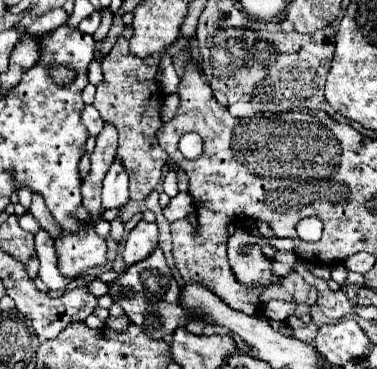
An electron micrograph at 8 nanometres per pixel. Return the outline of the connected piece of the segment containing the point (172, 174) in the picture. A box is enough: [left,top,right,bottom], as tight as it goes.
[163,165,179,197]

